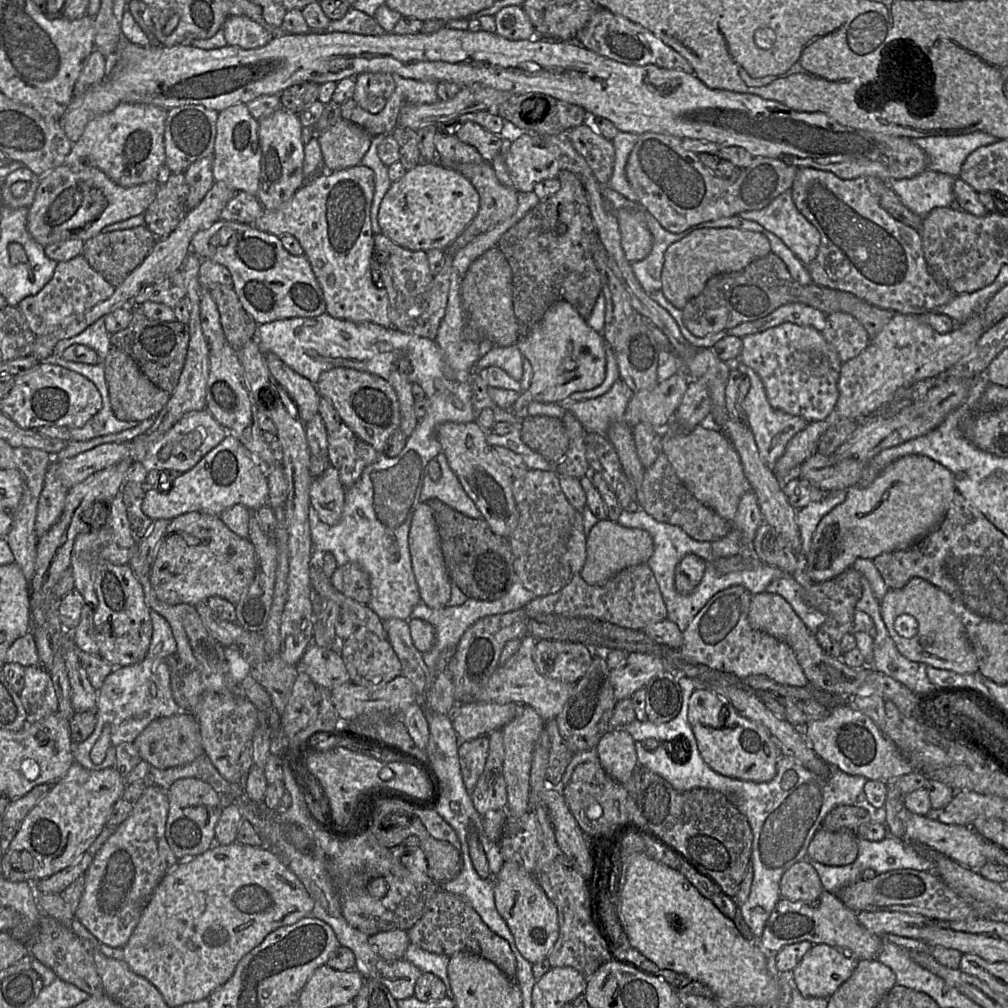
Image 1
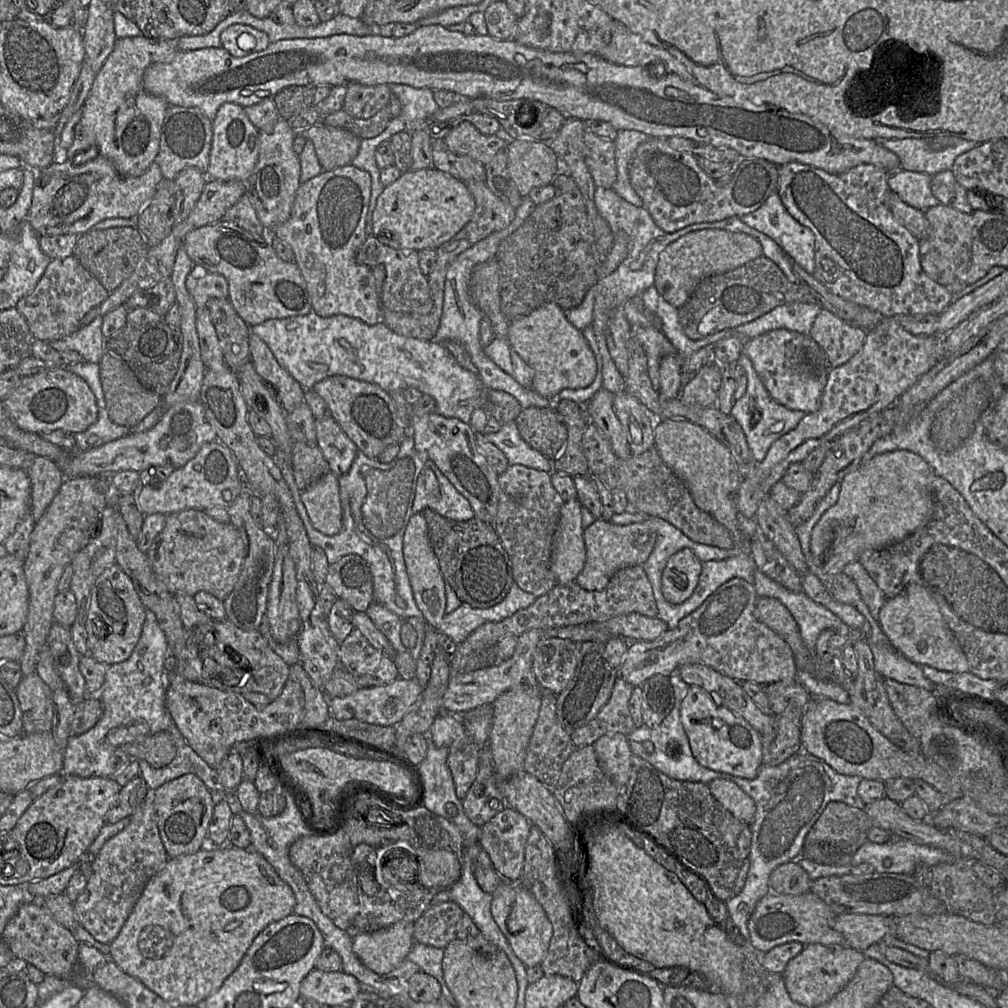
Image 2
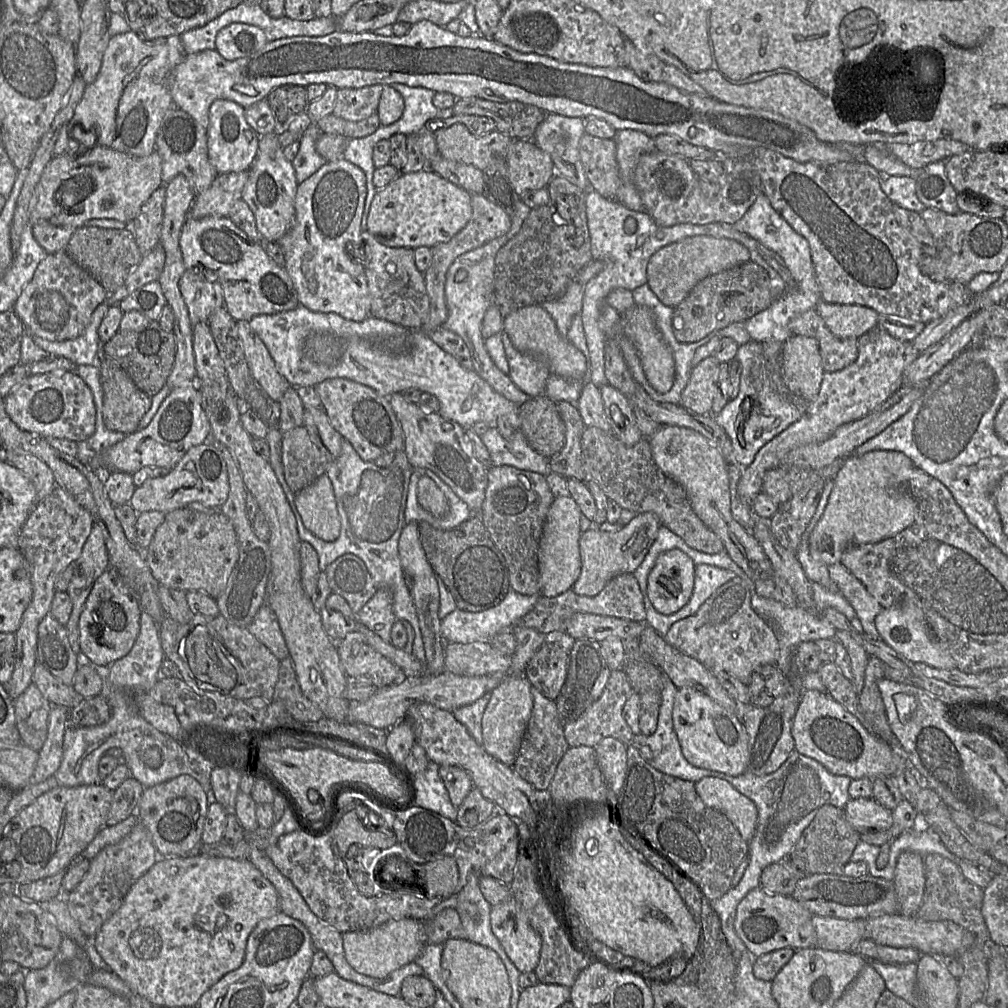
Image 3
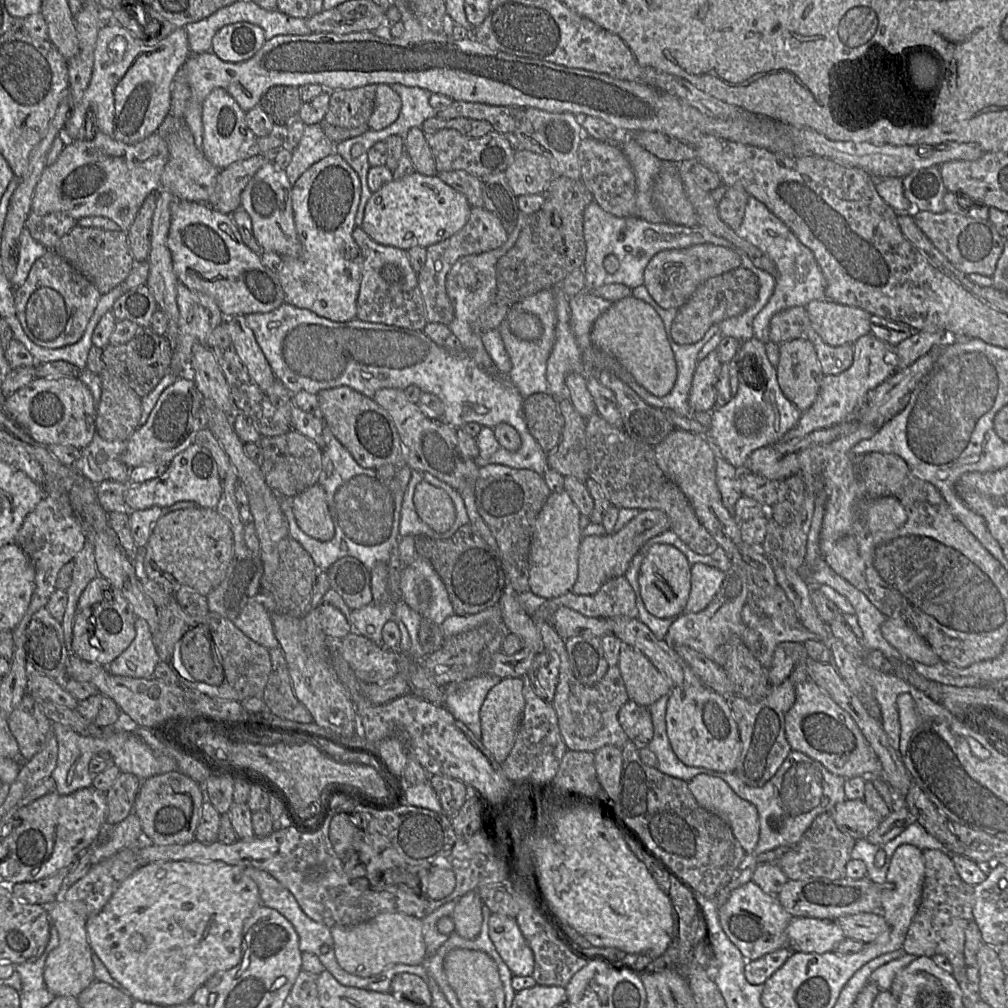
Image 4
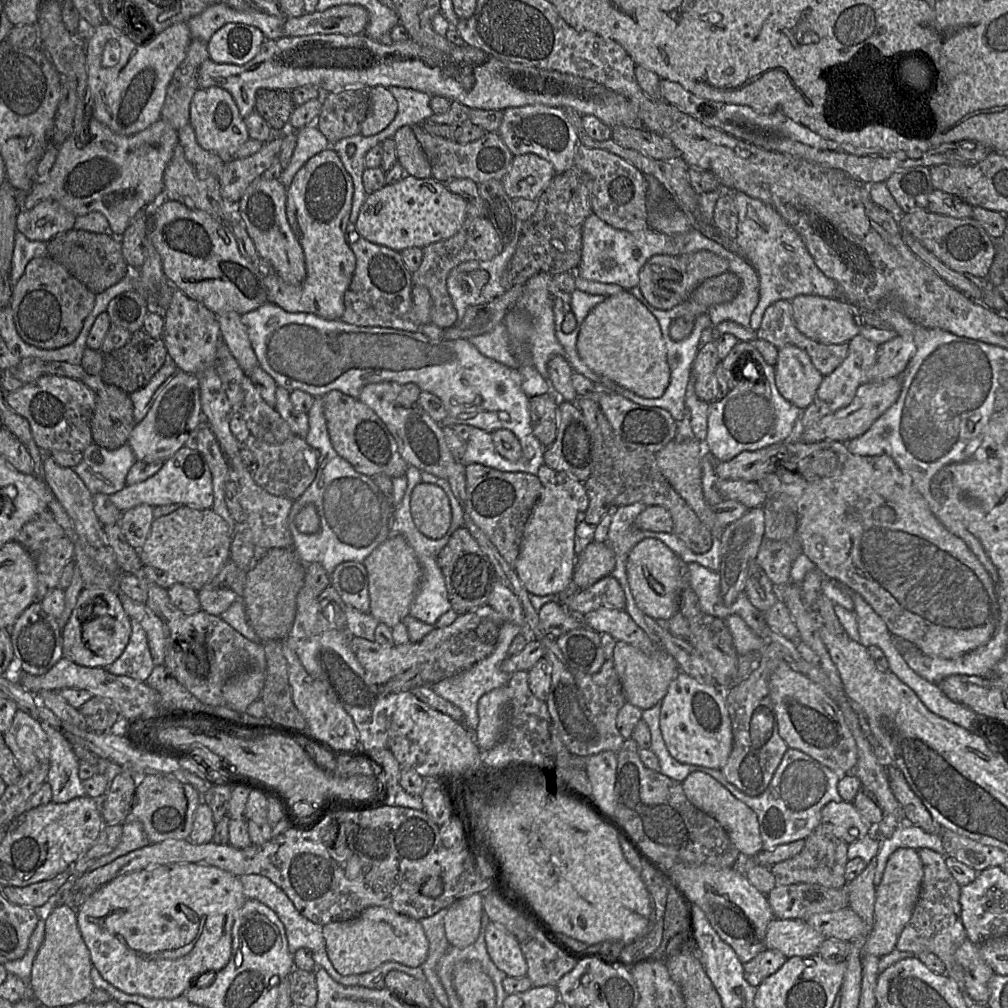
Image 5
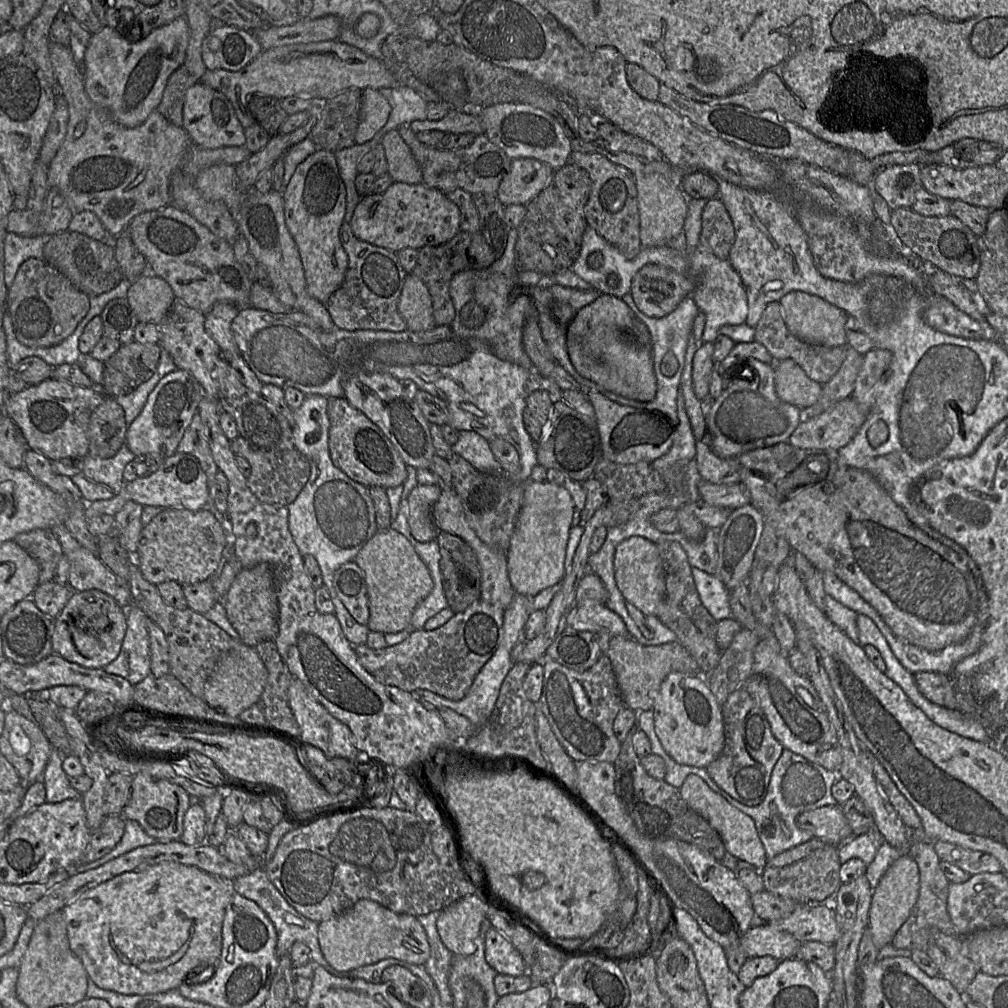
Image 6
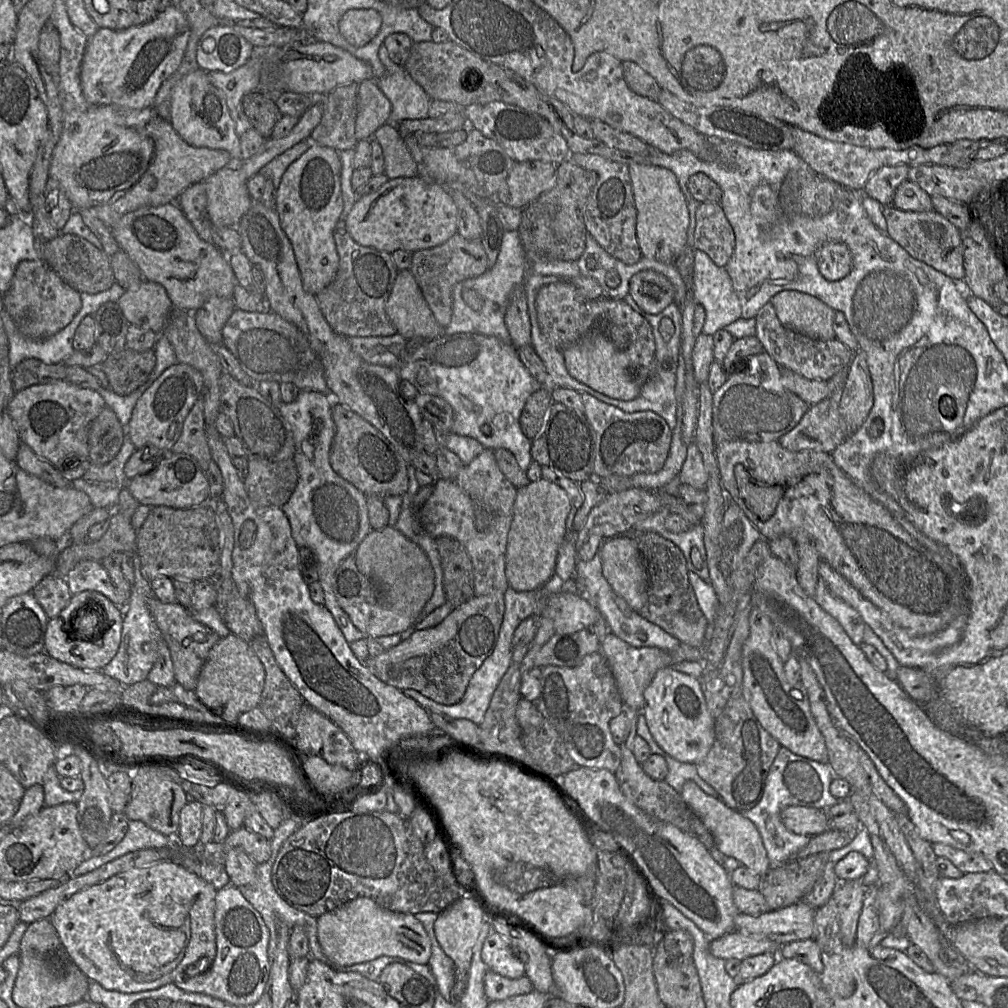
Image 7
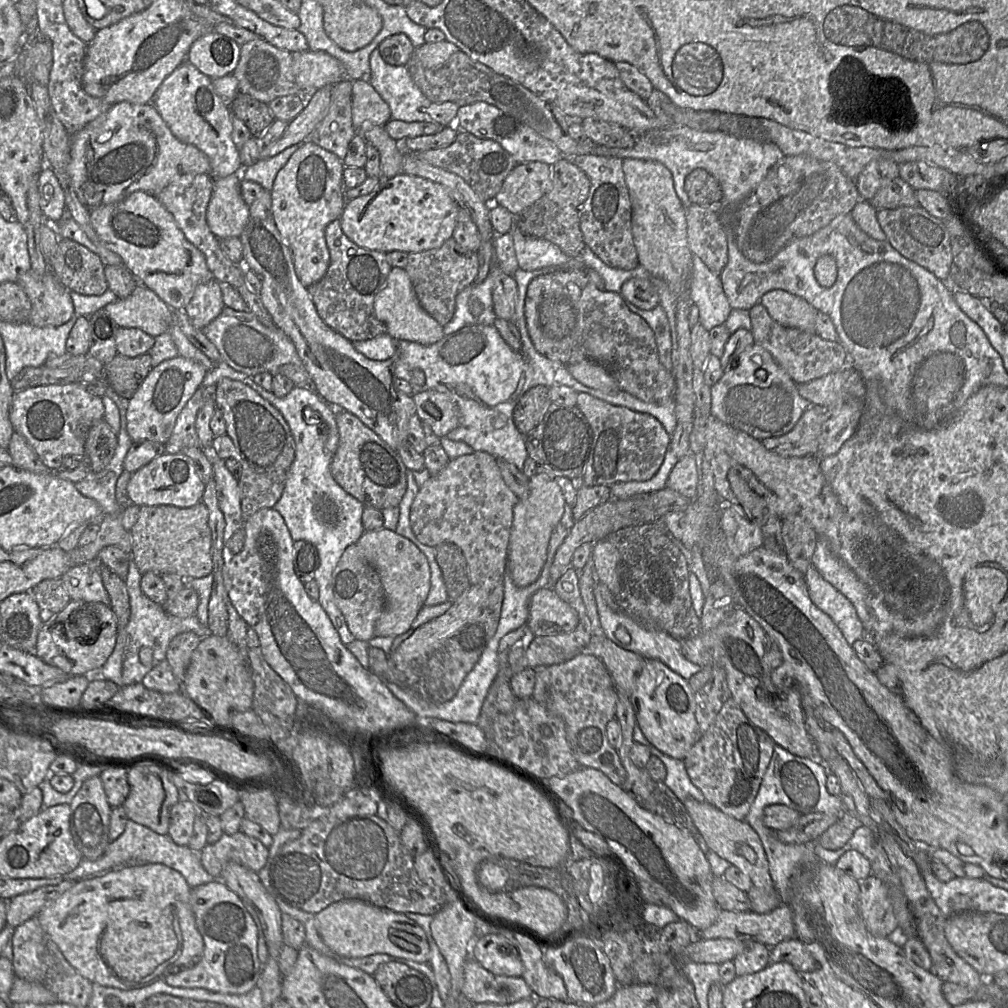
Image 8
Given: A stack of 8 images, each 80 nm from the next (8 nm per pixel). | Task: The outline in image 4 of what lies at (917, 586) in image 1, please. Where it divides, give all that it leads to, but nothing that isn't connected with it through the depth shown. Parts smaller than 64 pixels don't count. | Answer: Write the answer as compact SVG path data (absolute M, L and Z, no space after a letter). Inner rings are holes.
M886 618L881 625L881 633L909 662L935 665L941 661L928 643L902 620Z

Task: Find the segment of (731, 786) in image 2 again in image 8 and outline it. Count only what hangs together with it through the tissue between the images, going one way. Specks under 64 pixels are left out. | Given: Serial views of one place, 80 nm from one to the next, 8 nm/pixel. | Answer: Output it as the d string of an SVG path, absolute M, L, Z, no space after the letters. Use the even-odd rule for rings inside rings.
M687 798L683 804L709 850L748 875L753 886L761 889L775 888L761 839L746 821L732 818L706 801Z

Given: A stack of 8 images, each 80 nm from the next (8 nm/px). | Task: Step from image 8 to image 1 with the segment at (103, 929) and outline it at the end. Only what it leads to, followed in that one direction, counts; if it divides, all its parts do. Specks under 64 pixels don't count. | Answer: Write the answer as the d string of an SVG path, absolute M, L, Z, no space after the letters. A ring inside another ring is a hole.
M236 841L220 845L214 844L204 853L193 858L179 861L161 880L152 897L143 910L140 919L122 947L123 960L137 975L144 977L161 993L164 1001L171 1007L180 1006L189 1002L208 999L209 995L220 988L233 974L241 958L258 946L272 931L296 923L311 914L314 900L305 889L298 877L271 851L262 847L255 847L238 843Z

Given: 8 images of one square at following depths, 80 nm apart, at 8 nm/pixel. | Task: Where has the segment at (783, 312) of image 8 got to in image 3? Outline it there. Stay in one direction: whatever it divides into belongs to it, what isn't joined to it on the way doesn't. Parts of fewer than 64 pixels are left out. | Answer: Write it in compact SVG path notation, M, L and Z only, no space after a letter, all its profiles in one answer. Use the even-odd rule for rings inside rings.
M820 301L815 311L839 338L859 338L878 325L879 314L866 306Z

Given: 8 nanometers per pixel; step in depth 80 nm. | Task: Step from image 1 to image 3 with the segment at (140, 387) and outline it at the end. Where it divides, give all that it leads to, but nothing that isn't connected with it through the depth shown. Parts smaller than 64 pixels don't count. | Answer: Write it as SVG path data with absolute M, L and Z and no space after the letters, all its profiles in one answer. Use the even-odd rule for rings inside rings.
M105 358L100 363L99 370L103 389L103 421L106 428L126 436L137 431L140 421L151 407L152 397L142 392L114 361Z

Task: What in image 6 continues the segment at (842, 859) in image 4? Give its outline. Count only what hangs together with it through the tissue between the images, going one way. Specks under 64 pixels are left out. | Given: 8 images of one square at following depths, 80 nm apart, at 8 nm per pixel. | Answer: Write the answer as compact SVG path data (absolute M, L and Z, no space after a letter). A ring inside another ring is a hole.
M826 844L805 858L792 864L774 867L767 866L762 870L764 890L778 896L789 898L799 903L822 902L834 895L841 885L839 845Z

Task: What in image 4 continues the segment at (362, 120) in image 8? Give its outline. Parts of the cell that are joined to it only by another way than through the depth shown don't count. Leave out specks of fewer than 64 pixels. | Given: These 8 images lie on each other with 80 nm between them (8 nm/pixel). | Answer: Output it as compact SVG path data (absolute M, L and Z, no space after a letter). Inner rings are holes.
M377 84L375 107L367 124L370 130L380 131L393 124L401 112L400 96L388 84Z

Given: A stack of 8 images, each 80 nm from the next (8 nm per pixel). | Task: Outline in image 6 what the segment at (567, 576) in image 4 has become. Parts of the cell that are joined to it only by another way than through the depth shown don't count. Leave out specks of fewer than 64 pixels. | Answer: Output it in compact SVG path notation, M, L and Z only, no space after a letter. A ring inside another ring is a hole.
M549 481L524 483L524 495L507 552L507 571L516 593L532 597L561 582L575 505L568 490Z

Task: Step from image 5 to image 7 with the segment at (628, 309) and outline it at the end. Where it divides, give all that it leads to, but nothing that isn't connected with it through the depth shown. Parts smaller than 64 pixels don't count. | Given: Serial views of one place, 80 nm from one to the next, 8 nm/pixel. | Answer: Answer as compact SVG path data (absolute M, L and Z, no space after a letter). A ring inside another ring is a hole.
M593 331L586 338L563 351L569 374L579 382L609 397L633 400L641 392L642 386L631 373L629 355L618 349L603 331Z

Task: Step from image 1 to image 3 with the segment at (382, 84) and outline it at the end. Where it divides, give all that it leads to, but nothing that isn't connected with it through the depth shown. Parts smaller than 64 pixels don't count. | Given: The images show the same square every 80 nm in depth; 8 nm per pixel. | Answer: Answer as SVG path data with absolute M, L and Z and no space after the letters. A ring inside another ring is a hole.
M384 86L338 89L332 115L352 122L369 118L377 112Z

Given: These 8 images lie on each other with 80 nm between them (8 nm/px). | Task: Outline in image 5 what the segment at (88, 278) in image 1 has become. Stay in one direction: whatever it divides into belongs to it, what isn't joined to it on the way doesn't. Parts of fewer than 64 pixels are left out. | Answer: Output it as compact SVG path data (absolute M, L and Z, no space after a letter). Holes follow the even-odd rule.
M48 255L33 258L13 286L10 306L17 332L26 343L57 349L73 343L95 304L96 294Z

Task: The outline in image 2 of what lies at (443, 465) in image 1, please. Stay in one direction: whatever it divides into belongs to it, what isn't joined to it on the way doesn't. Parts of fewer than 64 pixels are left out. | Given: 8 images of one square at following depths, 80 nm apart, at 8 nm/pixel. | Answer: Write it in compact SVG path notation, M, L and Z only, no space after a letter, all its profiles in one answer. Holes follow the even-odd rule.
M428 460L424 469L431 469L440 481L439 497L433 497L426 493L422 472L417 478L415 497L412 505L412 513L421 513L424 509L431 509L443 517L455 521L468 521L475 517L475 513L469 501L457 491L449 479Z

